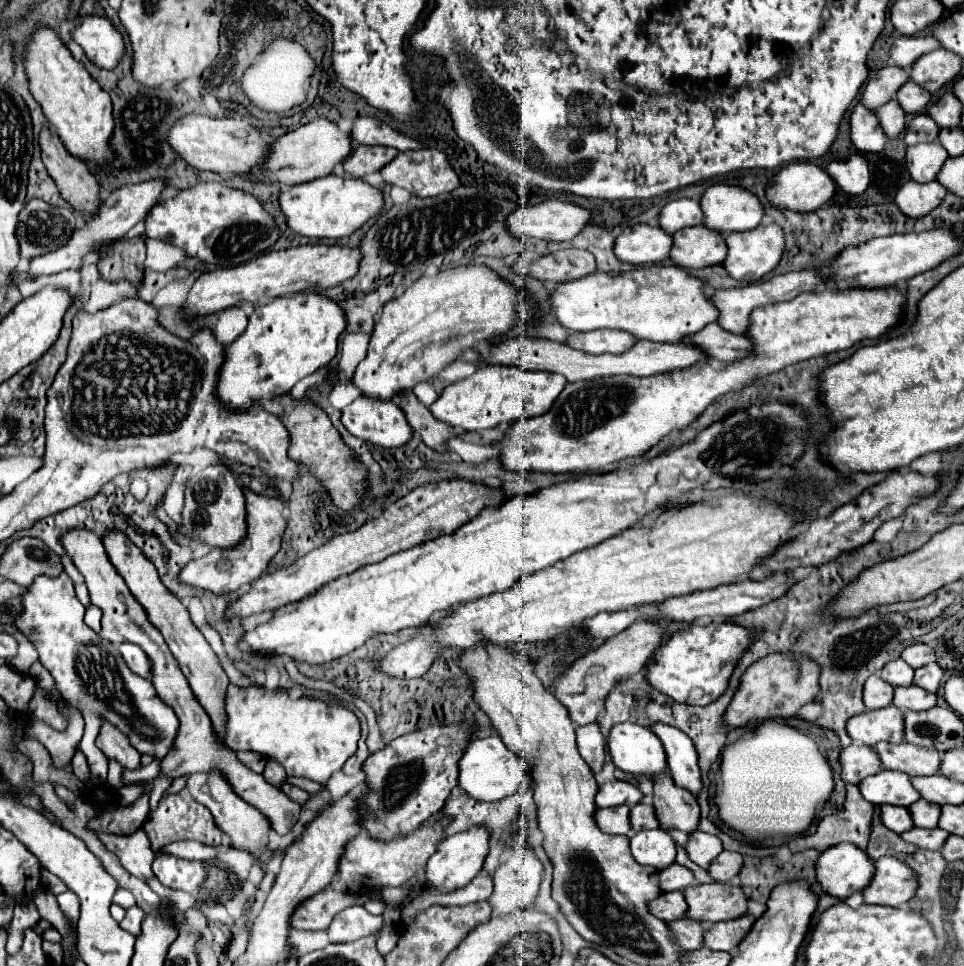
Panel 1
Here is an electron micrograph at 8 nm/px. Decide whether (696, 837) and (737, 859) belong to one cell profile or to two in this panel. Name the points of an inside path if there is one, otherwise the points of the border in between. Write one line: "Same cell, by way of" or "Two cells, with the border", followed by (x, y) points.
Two cells, with the border (708, 869), (711, 862), (724, 851)

